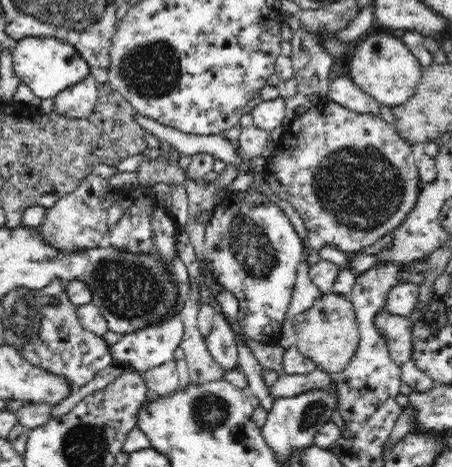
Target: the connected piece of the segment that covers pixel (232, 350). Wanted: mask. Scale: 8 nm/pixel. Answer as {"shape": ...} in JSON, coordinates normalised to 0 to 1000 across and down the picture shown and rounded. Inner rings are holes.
{"shape":[[[469,672],[467,694],[467,707],[454,717],[454,737],[469,769],[496,792],[522,788],[529,760],[515,709],[493,675]]]}

